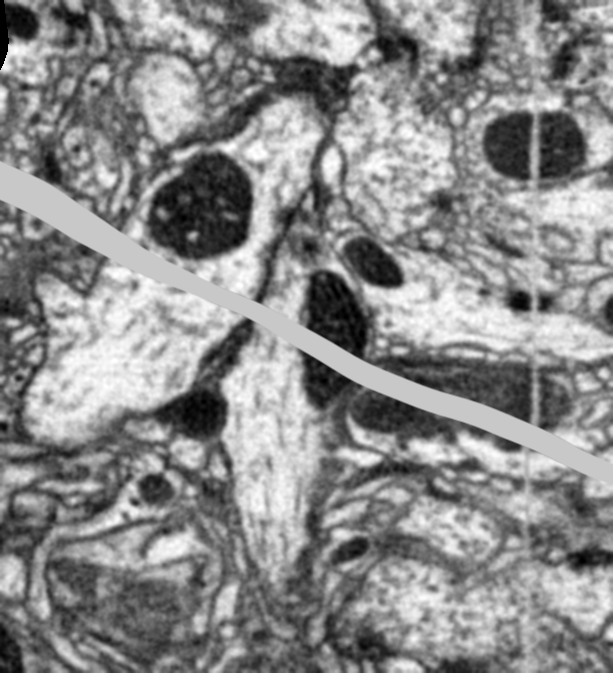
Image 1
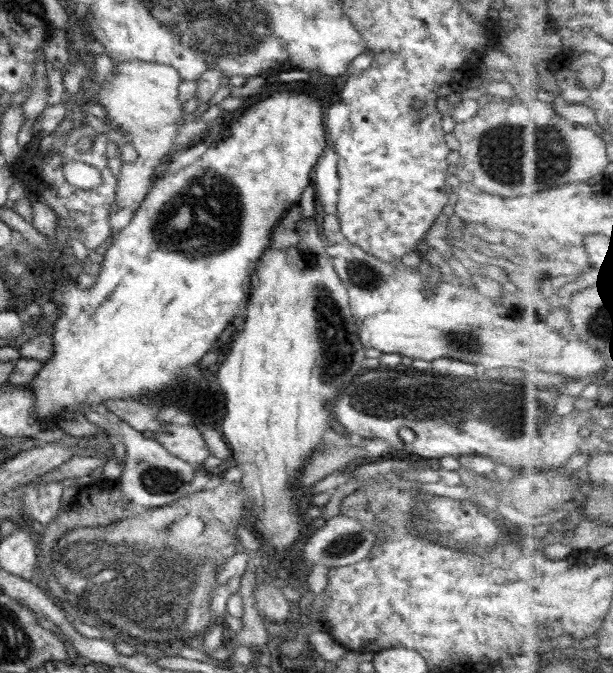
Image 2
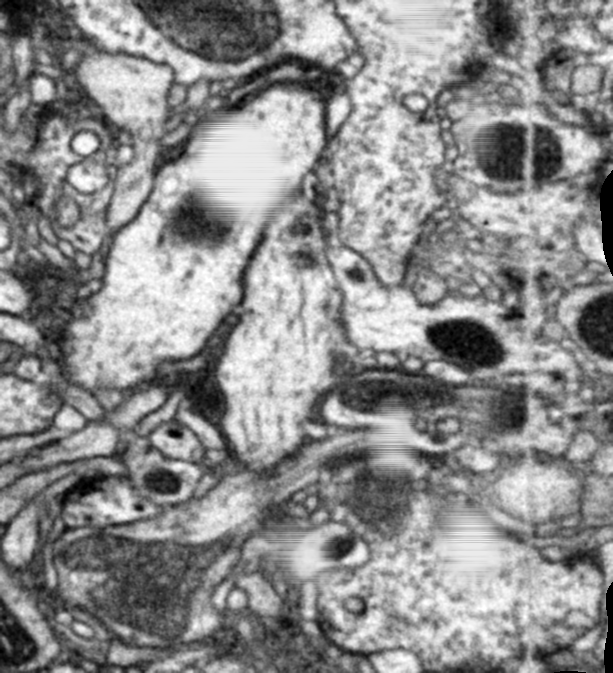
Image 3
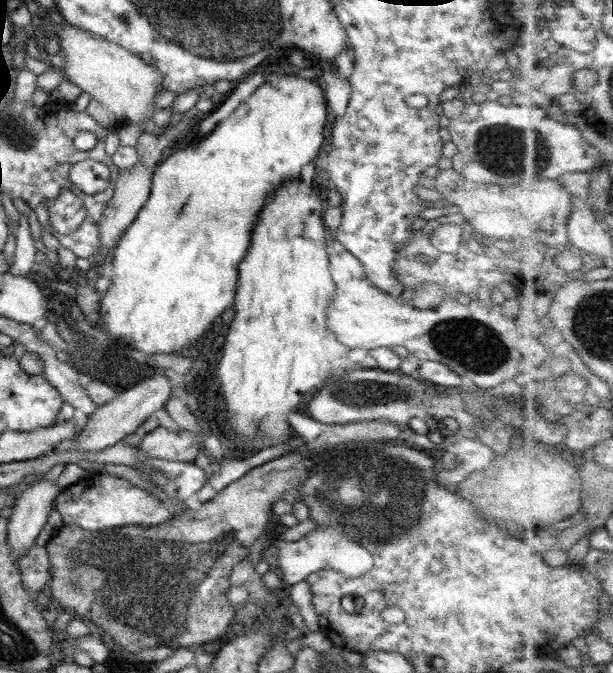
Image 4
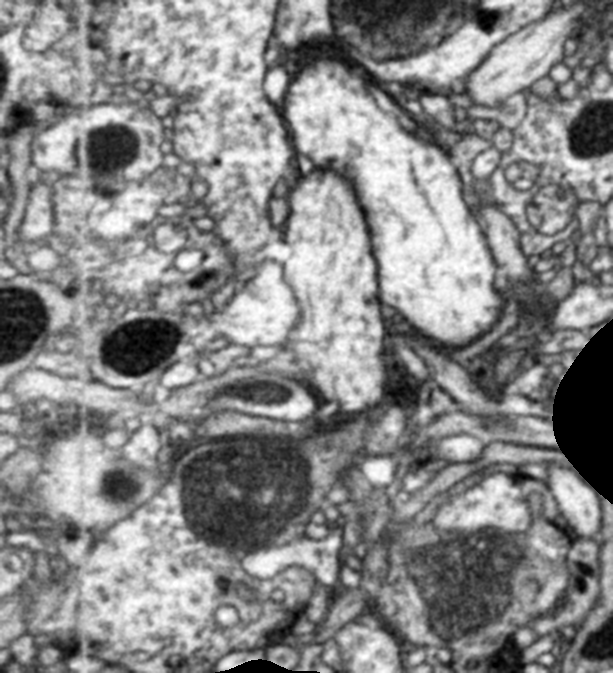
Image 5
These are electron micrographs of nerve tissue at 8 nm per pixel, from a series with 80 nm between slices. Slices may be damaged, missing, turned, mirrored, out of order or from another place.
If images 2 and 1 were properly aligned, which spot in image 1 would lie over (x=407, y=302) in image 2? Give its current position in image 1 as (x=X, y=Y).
(x=412, y=290)

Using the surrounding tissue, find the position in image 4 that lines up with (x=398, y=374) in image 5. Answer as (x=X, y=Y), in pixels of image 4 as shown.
(x=214, y=374)

